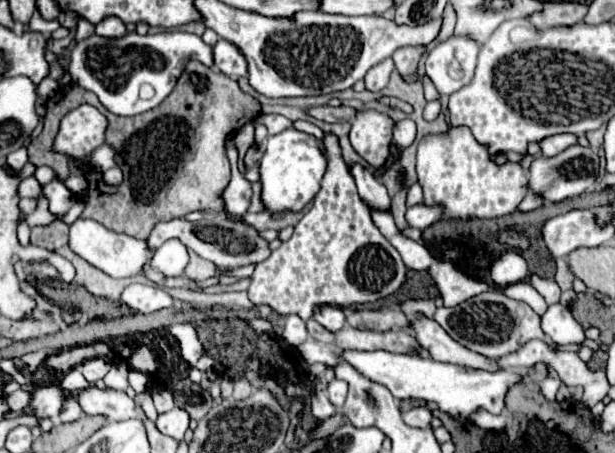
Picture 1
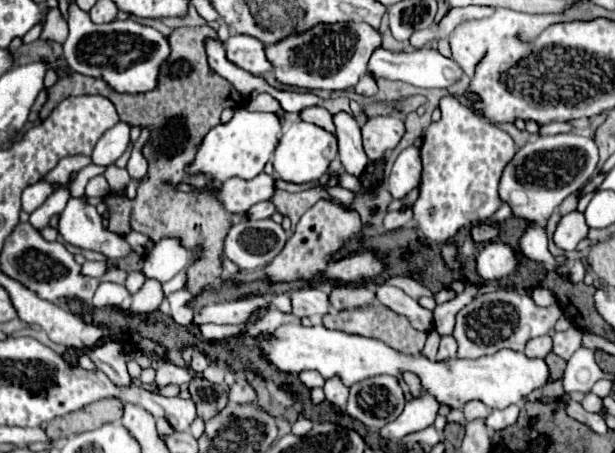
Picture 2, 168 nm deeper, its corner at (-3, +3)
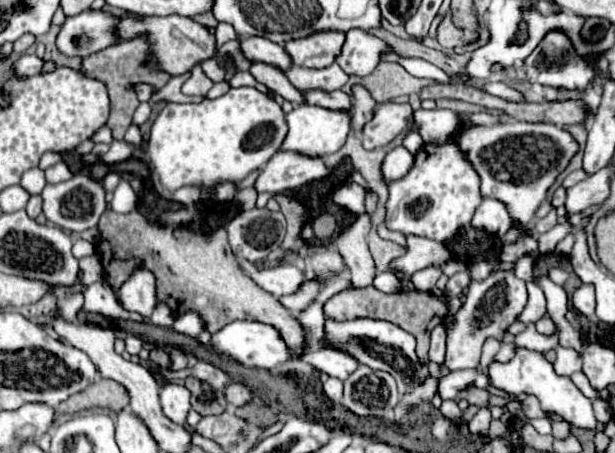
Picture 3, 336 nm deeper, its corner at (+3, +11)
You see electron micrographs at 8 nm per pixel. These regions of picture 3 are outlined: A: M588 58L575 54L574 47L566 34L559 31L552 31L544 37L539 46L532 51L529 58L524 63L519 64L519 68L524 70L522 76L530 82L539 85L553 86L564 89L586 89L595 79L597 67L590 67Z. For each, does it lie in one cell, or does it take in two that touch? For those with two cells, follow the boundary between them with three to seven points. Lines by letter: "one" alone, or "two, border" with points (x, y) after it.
A: one

